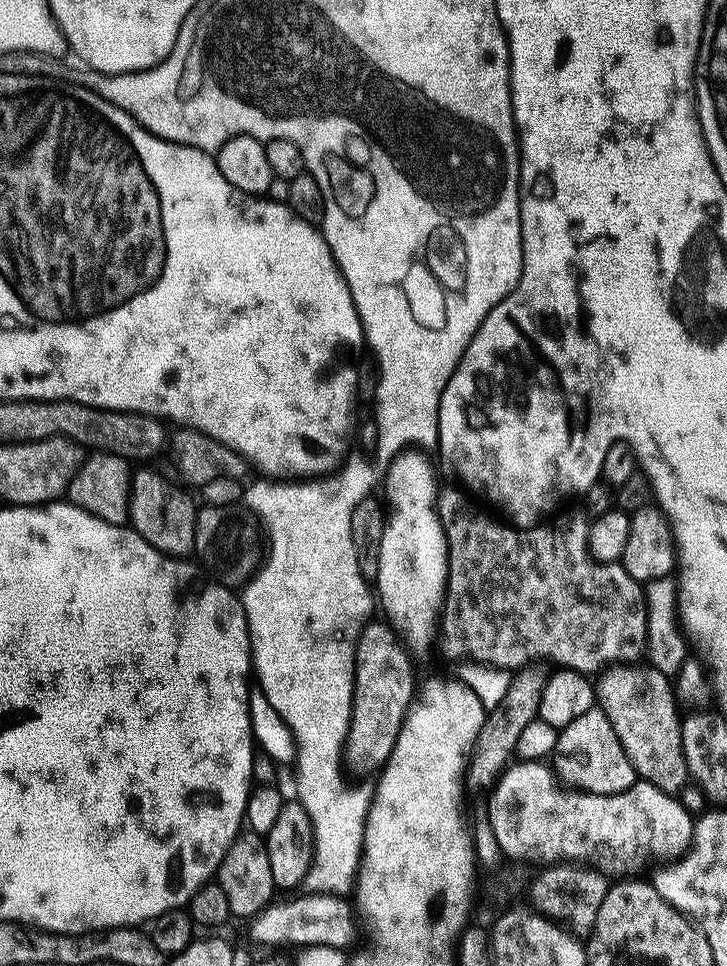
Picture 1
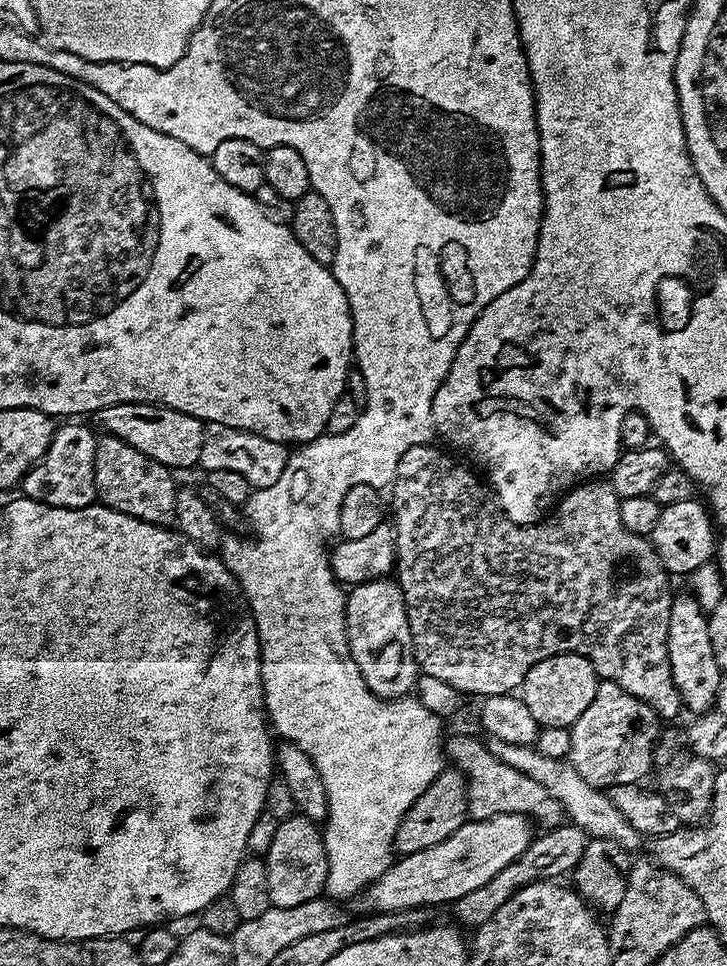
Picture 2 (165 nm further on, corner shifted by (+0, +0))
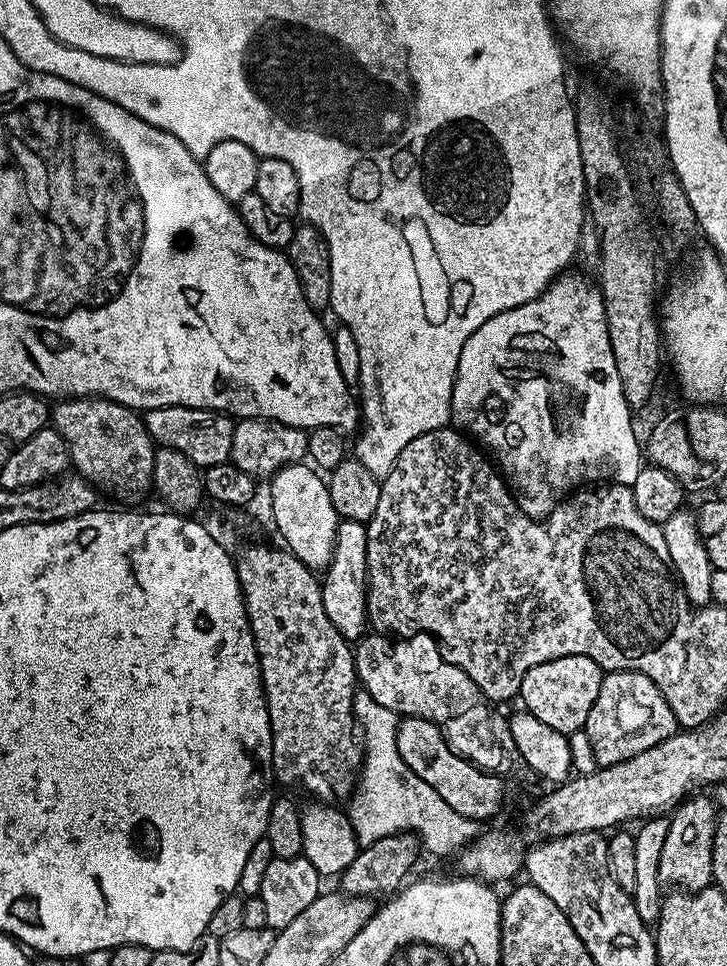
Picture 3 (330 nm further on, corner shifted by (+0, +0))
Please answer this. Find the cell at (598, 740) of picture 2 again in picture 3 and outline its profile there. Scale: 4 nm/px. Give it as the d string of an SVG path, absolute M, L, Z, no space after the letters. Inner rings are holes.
M610 672L598 690L598 698L594 698L594 706L590 706L583 730L589 736L594 758L603 766L617 764L626 758L634 758L634 754L642 754L642 750L650 750L650 746L676 735L678 725L662 690L658 690L646 674Z

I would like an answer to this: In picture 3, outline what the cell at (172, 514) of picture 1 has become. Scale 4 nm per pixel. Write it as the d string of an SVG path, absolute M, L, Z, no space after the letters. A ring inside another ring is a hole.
M77 396L64 398L51 409L50 424L66 442L72 455L71 467L97 489L108 492L121 492L124 496L140 496L152 492L154 488L154 454L156 448L152 435L146 430L144 417L135 408L128 408L101 396Z

